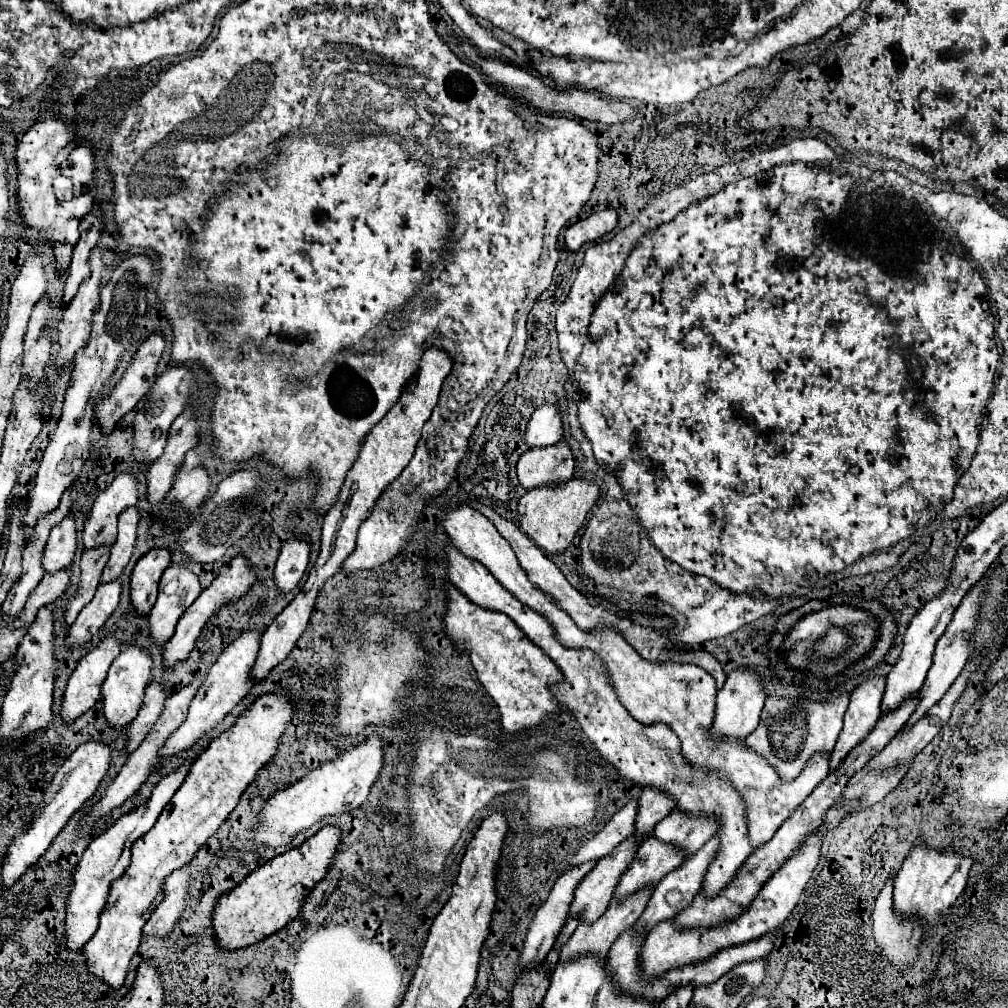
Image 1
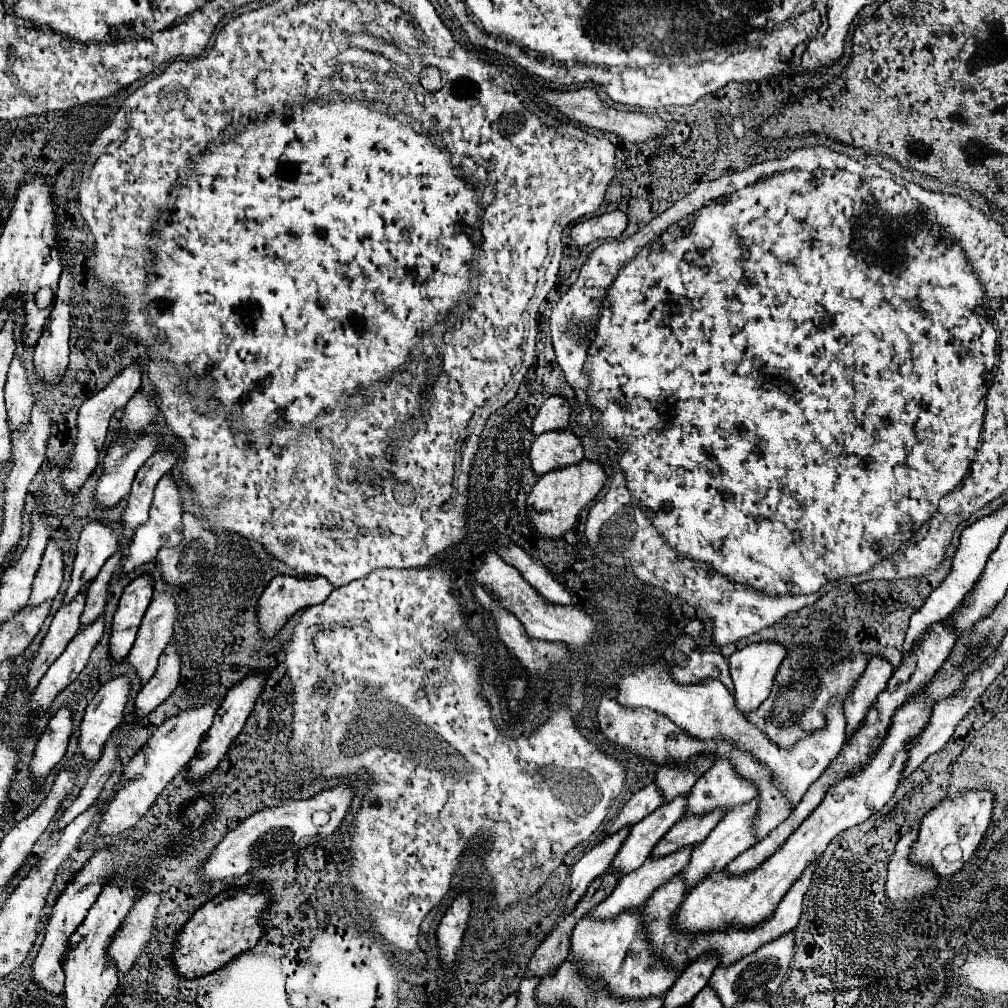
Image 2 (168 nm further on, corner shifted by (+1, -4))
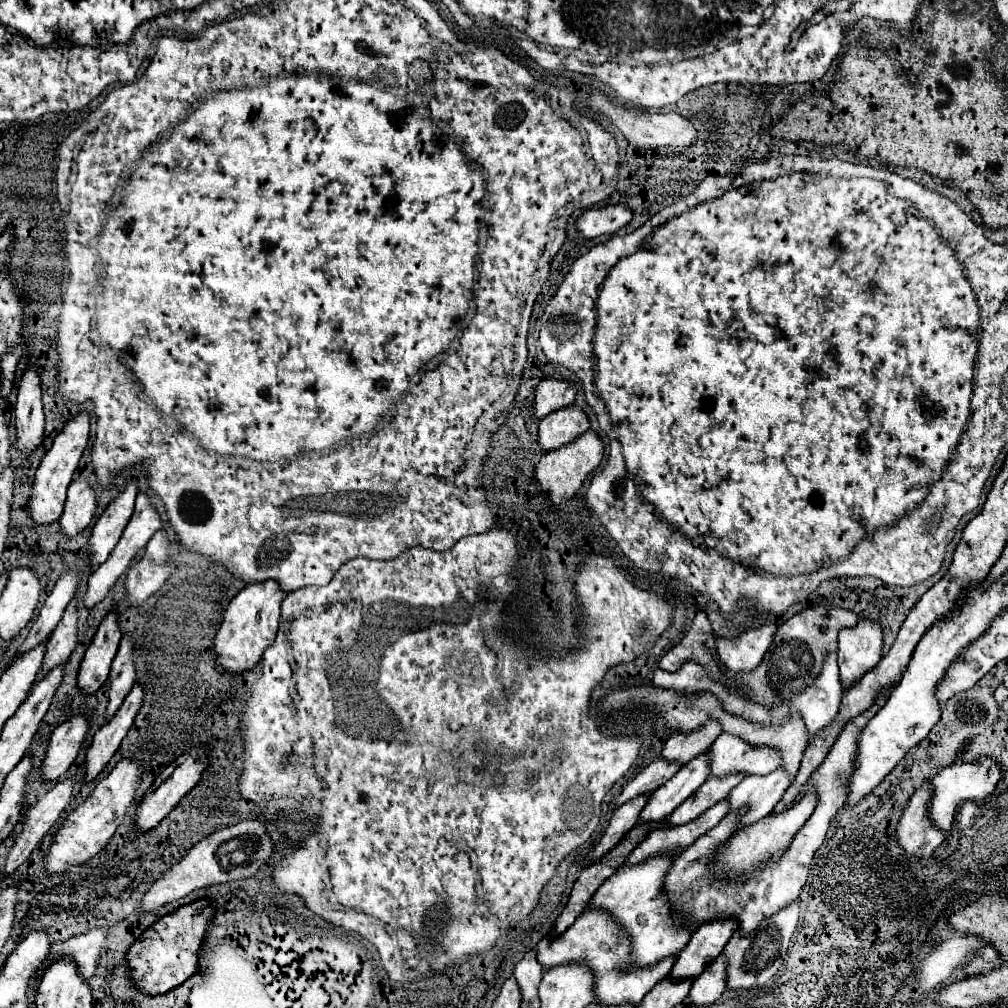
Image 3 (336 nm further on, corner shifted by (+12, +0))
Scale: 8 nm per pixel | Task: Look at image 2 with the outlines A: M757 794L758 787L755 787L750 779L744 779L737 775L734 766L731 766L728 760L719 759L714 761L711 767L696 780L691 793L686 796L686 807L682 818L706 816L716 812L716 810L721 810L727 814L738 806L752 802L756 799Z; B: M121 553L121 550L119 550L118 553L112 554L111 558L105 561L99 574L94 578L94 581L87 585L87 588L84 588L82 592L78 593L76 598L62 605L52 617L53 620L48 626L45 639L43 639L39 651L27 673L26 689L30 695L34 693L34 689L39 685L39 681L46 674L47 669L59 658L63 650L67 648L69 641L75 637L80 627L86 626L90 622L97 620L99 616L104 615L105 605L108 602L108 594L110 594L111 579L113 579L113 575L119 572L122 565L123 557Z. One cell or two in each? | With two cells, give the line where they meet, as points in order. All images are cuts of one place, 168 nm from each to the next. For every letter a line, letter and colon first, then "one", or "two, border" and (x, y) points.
A: one
B: two, border (87, 588), (79, 619), (81, 626)

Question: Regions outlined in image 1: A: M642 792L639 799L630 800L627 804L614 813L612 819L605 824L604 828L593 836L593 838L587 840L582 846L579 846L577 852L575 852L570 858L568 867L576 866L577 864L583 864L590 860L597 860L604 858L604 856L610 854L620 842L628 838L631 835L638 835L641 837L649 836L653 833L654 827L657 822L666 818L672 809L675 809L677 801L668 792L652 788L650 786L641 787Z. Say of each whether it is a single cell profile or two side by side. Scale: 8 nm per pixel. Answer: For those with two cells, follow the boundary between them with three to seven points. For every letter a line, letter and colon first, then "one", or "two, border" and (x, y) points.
A: two, border (638, 799), (638, 807), (632, 830), (633, 834)

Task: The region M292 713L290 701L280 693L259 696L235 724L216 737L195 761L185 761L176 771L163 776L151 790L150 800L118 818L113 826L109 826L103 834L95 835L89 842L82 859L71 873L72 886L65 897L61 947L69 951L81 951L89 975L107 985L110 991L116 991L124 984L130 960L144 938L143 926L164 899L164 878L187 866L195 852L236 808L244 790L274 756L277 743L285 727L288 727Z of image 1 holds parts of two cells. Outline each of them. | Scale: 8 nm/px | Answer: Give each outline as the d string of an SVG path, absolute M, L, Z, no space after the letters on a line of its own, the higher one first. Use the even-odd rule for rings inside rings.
M280 693L259 696L229 730L216 737L209 748L193 761L180 788L161 810L160 817L156 819L154 826L132 843L129 866L125 867L119 878L113 879L109 887L108 899L106 899L103 910L100 911L97 930L86 942L84 948L81 948L81 955L84 957L89 975L96 981L107 985L110 991L116 991L124 984L130 960L139 950L144 938L143 926L150 919L153 910L161 905L164 899L162 891L164 878L179 868L187 866L195 856L195 852L207 842L208 838L228 818L230 812L236 808L244 790L254 781L258 771L265 767L274 756L277 743L285 727L288 727L292 713L293 708L290 701Z
M185 761L176 771L163 776L151 790L150 800L118 818L113 826L109 826L110 828L106 829L103 834L95 835L94 839L89 842L82 859L71 873L72 886L65 897L64 937L63 944L61 944L65 950L81 951L86 942L92 938L97 930L100 911L103 910L106 899L108 899L109 887L113 879L119 878L125 867L129 866L132 843L154 826L156 819L160 817L161 810L180 788L181 782L190 771L192 764L193 761Z

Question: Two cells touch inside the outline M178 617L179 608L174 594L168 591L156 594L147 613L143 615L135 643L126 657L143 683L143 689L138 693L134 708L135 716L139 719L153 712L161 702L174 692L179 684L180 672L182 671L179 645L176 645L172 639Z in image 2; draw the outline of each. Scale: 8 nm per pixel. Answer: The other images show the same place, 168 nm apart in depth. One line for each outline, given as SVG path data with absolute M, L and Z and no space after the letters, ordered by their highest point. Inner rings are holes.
M161 592L153 597L147 613L138 628L137 636L126 660L136 670L142 683L153 677L159 657L172 642L179 608L171 592Z
M172 640L159 657L155 674L143 684L143 689L138 693L134 708L137 718L146 717L174 692L179 684L181 671L179 645Z

